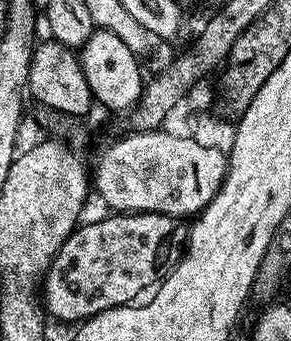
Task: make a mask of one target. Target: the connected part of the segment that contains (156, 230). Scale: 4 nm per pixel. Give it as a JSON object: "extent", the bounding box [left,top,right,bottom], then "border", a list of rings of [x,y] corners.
{"extent":[41,211,172,322],"border":[[[124,211],[122,214],[109,215],[111,216],[104,220],[95,220],[92,224],[84,223],[77,227],[56,254],[41,284],[41,300],[48,317],[56,316],[59,320],[75,320],[74,322],[88,320],[99,312],[132,303],[136,298],[142,297],[143,288],[150,289],[168,271],[172,263],[172,217],[143,211]]]}

